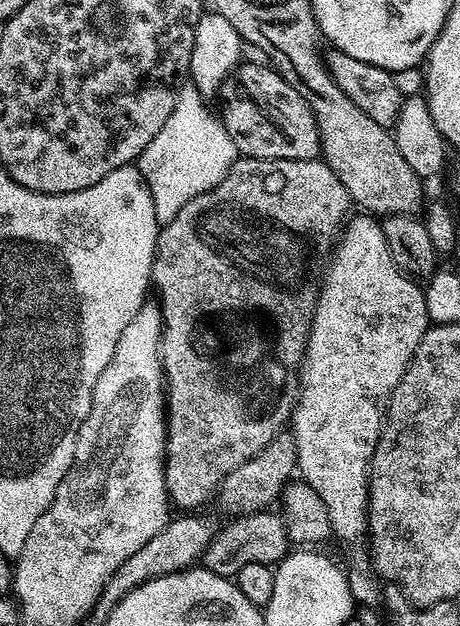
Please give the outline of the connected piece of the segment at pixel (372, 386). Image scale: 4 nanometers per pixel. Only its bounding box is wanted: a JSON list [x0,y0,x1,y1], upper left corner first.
[290,217,429,607]

